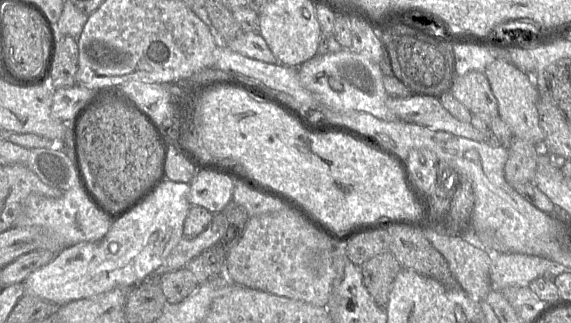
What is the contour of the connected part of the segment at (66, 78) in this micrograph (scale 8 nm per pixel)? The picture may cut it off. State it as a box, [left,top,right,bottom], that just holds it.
[49,36,78,89]

